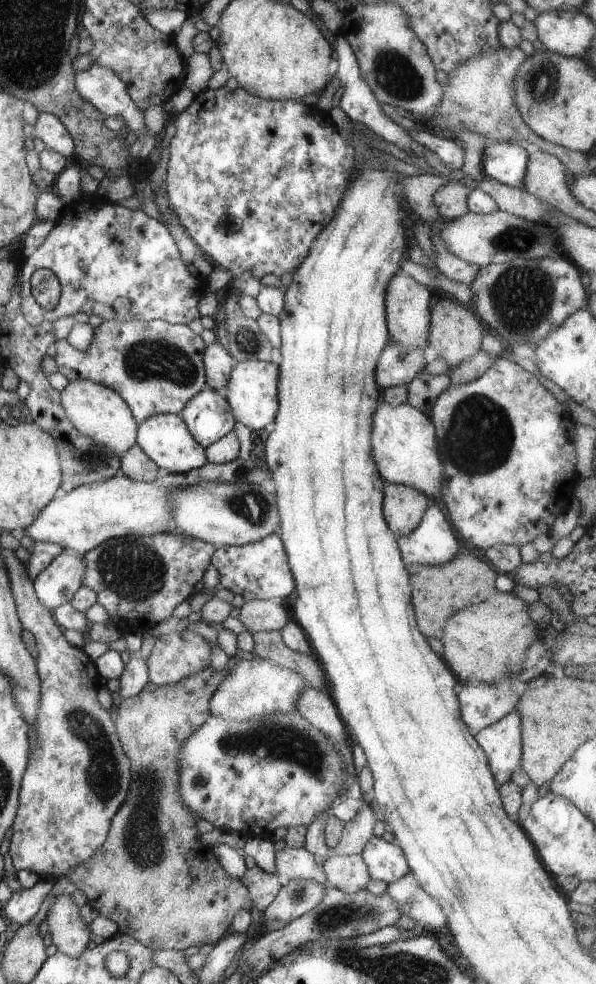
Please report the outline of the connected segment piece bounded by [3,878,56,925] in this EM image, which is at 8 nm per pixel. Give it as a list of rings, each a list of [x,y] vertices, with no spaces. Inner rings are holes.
[[[54,878],[38,880],[32,888],[21,888],[21,891],[12,892],[12,898],[4,906],[3,915],[8,921],[16,922],[16,924],[29,923],[40,910],[55,882]]]

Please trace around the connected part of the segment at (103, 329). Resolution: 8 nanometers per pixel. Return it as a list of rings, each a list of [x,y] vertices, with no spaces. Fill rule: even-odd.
[[[162,319],[128,322],[105,320],[95,328],[94,340],[84,352],[76,350],[66,338],[57,340],[55,344],[57,352],[54,360],[62,376],[69,381],[80,378],[115,390],[124,399],[138,424],[153,414],[180,415],[184,405],[206,388],[203,364],[205,344],[200,335],[192,332],[188,325],[176,325]]]

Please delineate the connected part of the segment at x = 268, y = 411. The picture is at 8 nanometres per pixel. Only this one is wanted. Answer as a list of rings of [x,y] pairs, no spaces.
[[[256,359],[246,362],[238,361],[228,377],[228,384],[223,391],[228,404],[232,409],[234,418],[248,426],[254,432],[265,428],[269,422],[274,423],[278,410],[278,377],[279,365],[276,363],[259,361]]]

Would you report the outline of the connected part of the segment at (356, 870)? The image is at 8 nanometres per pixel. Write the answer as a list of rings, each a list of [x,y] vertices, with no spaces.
[[[332,854],[323,867],[326,874],[325,885],[342,890],[342,894],[354,894],[367,888],[371,879],[367,864],[361,854],[352,856]]]

